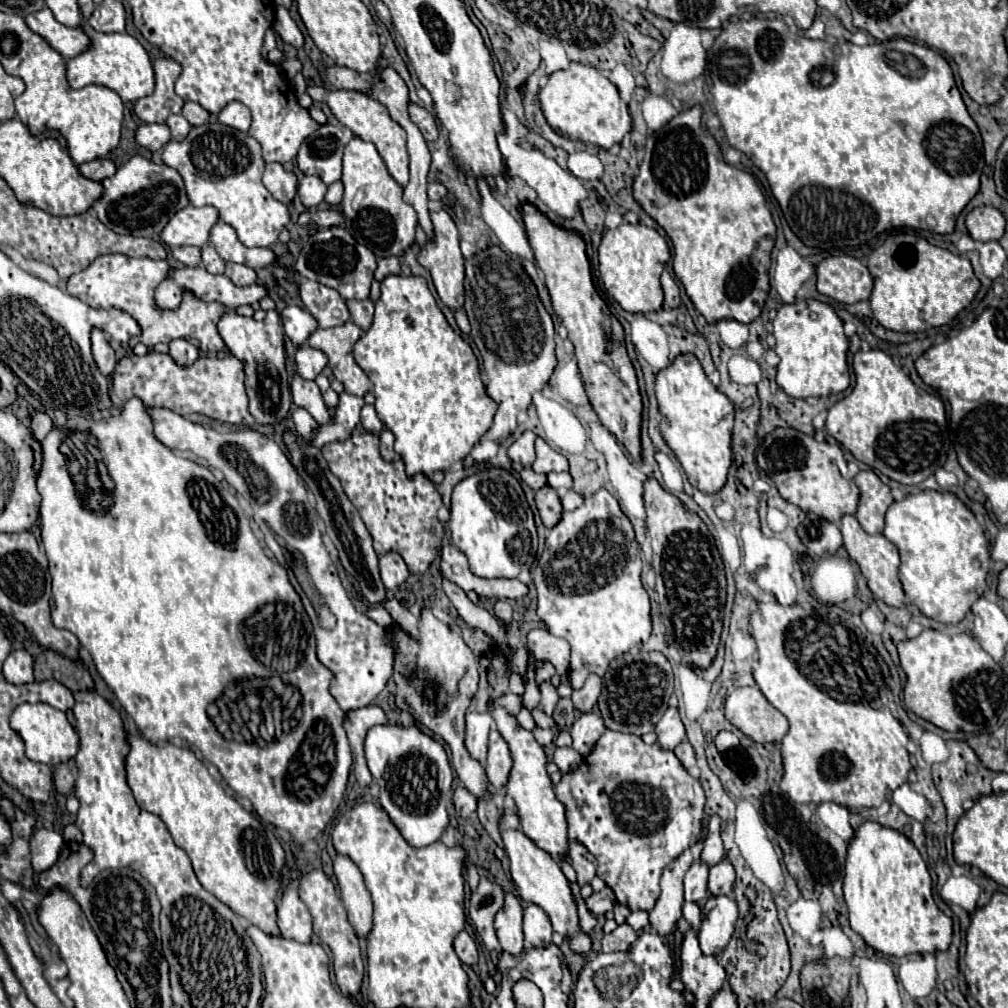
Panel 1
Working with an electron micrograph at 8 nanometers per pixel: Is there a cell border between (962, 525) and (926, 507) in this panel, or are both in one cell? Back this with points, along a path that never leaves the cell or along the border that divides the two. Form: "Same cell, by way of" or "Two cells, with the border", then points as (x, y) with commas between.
Same cell, by way of (964, 531), (940, 530)

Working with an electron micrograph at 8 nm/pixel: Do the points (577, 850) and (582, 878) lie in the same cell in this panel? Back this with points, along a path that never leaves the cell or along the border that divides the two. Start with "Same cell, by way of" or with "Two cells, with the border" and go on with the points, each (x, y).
Same cell, by way of (575, 857)

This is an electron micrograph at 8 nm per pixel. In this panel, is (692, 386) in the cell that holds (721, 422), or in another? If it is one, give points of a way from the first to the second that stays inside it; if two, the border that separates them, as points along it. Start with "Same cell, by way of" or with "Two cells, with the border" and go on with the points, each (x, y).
Same cell, by way of (723, 431), (707, 428)

